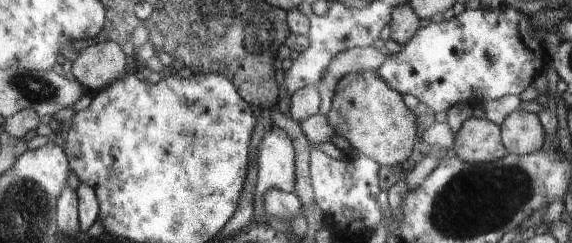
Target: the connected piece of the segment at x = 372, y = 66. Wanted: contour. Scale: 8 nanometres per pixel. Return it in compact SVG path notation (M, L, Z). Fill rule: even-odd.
M374 46L350 50L344 50L336 56L336 60L328 66L323 74L317 89L322 96L322 104L319 112L327 116L332 106L333 95L335 94L336 82L347 74L362 72L363 70L378 71L379 68L390 58L391 53L385 48Z

